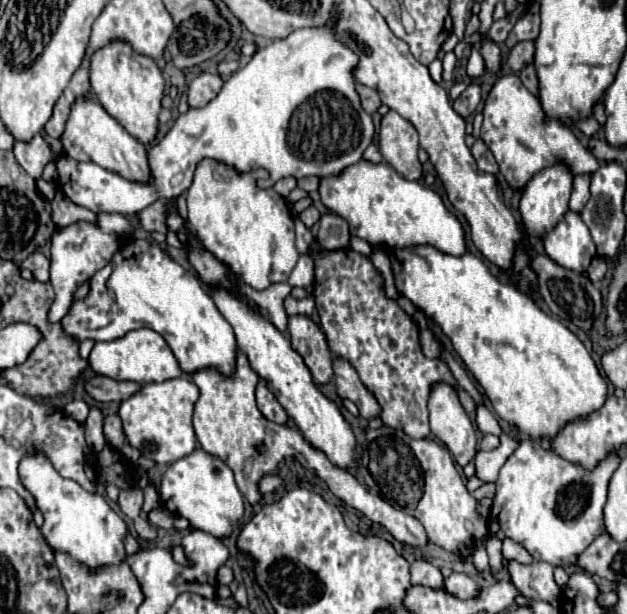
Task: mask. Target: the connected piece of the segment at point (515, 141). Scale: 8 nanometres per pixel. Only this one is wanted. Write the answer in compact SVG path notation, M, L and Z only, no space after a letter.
M503 74L493 84L483 106L481 140L493 152L499 164L499 172L515 192L519 192L539 170L557 164L567 166L573 176L591 176L599 168L595 156L585 146L581 146L569 126L557 120L545 122L545 114L539 106L537 96L533 96L515 74Z

